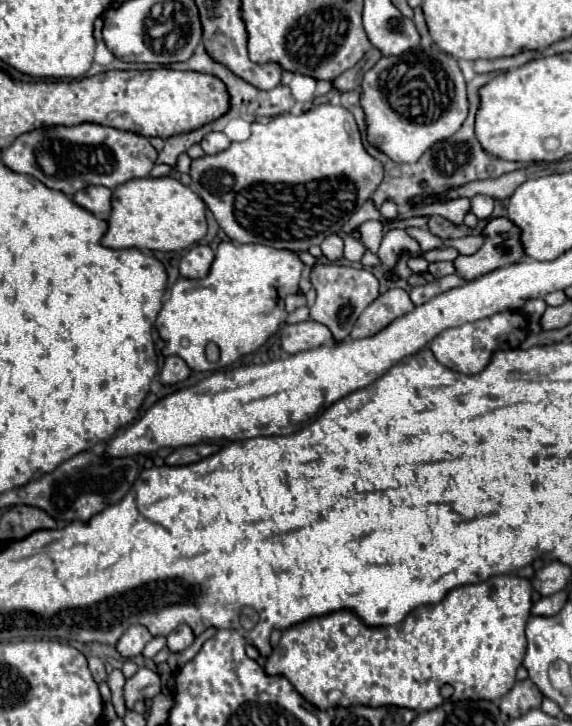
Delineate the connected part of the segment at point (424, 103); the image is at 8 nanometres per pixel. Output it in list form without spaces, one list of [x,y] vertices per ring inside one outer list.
[[[431,46],[429,50],[407,50],[401,56],[383,56],[371,70],[367,70],[361,80],[361,108],[365,114],[369,144],[375,146],[379,152],[387,154],[393,162],[405,164],[417,162],[417,158],[421,158],[421,154],[429,146],[433,146],[433,142],[453,136],[461,128],[469,104],[465,80],[457,60],[439,50],[437,46]]]

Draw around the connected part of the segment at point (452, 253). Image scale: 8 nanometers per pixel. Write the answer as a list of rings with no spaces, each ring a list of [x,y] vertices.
[[[433,248],[427,252],[421,252],[421,258],[427,262],[439,262],[439,260],[453,260],[459,252],[455,248]]]

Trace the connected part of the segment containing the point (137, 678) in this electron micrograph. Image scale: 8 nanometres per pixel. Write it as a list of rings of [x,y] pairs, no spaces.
[[[139,668],[137,674],[127,678],[123,690],[125,690],[127,708],[131,710],[137,700],[153,698],[153,696],[157,696],[161,692],[161,678],[159,678],[159,674],[155,674],[149,668]]]

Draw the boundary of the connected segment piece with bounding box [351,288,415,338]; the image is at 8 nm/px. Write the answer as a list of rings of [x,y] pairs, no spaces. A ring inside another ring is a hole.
[[[389,288],[387,292],[379,294],[357,318],[351,338],[367,338],[389,326],[395,318],[411,312],[415,304],[411,302],[409,294],[403,288]]]

